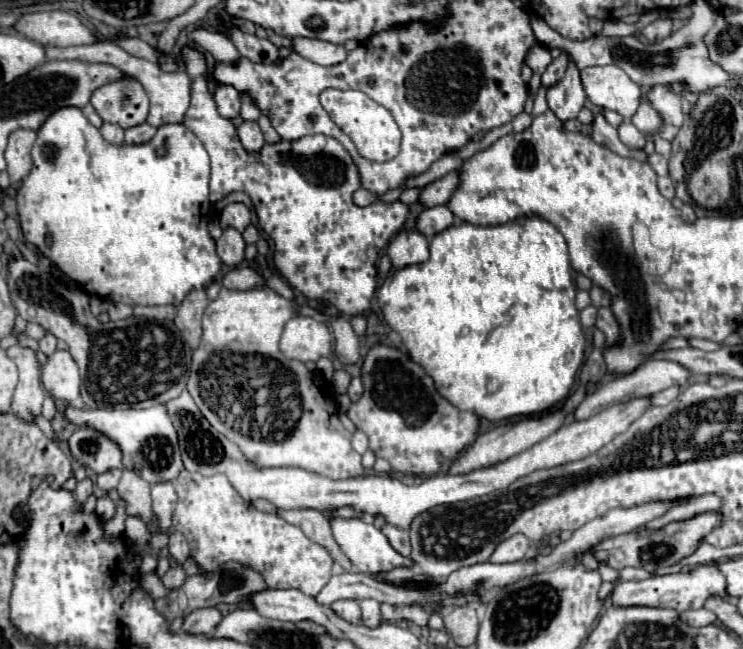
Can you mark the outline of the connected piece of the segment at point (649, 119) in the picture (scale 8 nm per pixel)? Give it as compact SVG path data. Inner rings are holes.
M645 100L641 102L639 110L635 112L635 116L631 118L631 122L637 126L637 130L643 136L653 136L659 134L663 128L663 118L655 112L655 108L651 108L651 104L647 104Z

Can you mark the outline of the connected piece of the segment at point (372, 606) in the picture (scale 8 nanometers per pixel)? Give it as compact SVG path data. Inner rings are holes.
M363 600L361 610L363 610L363 624L367 624L367 628L377 628L381 624L377 600Z

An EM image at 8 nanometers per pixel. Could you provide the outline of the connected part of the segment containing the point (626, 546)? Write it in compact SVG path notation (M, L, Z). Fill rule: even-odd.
M701 512L701 514L695 514L687 520L669 522L667 526L663 526L659 530L645 528L645 530L625 532L619 536L609 536L607 540L601 540L599 544L595 544L595 548L591 548L589 552L597 558L597 562L607 564L607 566L617 568L617 570L627 568L627 566L637 566L637 568L645 568L645 570L653 572L657 568L675 566L683 558L691 556L699 548L703 538L709 532L713 532L721 522L723 522L723 516L719 512Z

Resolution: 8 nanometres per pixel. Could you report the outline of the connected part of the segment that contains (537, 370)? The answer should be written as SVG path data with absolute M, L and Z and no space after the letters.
M521 216L507 224L499 226L473 226L469 222L453 224L451 228L439 232L433 236L429 244L429 260L423 264L413 264L401 270L395 270L387 276L383 286L377 292L377 300L383 312L385 322L397 330L403 338L403 346L407 348L409 356L425 366L425 372L435 380L437 390L459 410L471 410L479 414L481 418L487 418L491 422L499 422L511 416L529 416L529 414L541 414L543 410L553 408L555 404L563 402L569 396L569 390L575 382L575 374L579 366L583 364L583 350L585 350L585 338L581 332L579 314L575 308L575 286L571 278L571 266L569 266L569 254L567 244L561 232L549 224L547 220L539 216Z

